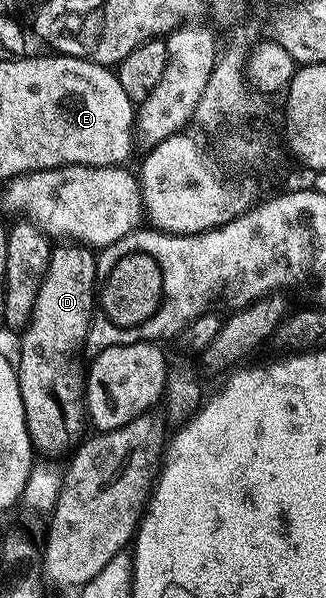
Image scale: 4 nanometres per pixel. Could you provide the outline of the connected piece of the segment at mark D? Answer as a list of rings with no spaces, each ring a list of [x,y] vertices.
[[[75,240],[64,243],[64,246],[52,245],[47,271],[41,280],[31,318],[21,331],[23,339],[19,342],[19,362],[17,358],[21,400],[25,404],[25,420],[27,430],[31,433],[31,441],[35,444],[45,442],[53,448],[67,445],[82,428],[83,422],[85,426],[85,382],[80,371],[79,374],[75,371],[75,362],[71,357],[79,345],[87,342],[91,320],[97,313],[96,251]]]

